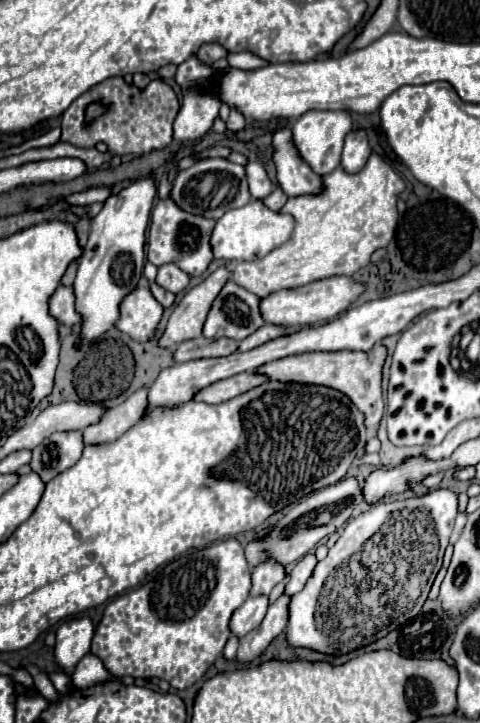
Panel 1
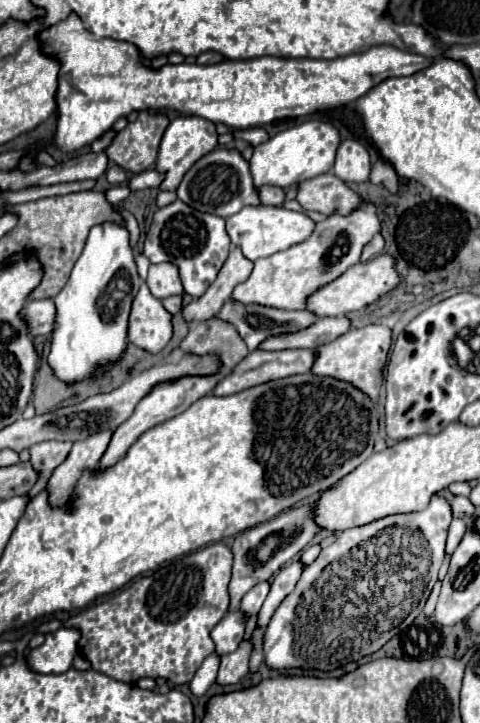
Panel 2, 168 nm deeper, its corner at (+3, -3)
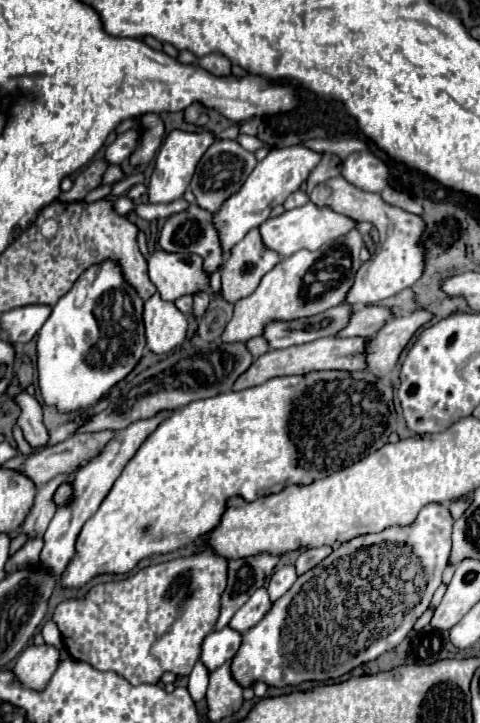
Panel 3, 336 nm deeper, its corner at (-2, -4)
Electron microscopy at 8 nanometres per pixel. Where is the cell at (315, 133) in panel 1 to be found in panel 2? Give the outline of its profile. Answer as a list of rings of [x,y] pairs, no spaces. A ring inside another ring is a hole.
[[[305,121],[301,125],[295,125],[291,129],[285,129],[271,137],[269,141],[255,147],[253,157],[249,161],[251,165],[251,177],[255,189],[263,185],[271,187],[291,187],[299,185],[301,181],[307,181],[311,177],[317,177],[321,173],[331,171],[335,161],[335,151],[339,147],[339,131],[325,123],[325,121]]]

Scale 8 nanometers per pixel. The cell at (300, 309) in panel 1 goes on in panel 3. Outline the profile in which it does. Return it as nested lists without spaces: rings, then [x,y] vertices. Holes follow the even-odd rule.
[[[342,176],[330,178],[322,184],[318,184],[312,194],[310,194],[310,202],[316,206],[324,206],[324,208],[332,208],[338,214],[344,214],[352,220],[368,220],[372,222],[378,232],[380,232],[380,246],[378,250],[370,256],[370,260],[366,260],[356,278],[352,288],[348,290],[348,296],[344,300],[344,304],[354,306],[354,304],[376,304],[380,300],[386,300],[390,296],[396,296],[398,292],[410,288],[420,276],[422,276],[422,268],[424,268],[424,252],[418,246],[420,242],[420,234],[424,230],[424,222],[420,216],[416,214],[408,214],[400,208],[388,206],[380,194],[374,192],[364,192],[352,184],[348,184]]]

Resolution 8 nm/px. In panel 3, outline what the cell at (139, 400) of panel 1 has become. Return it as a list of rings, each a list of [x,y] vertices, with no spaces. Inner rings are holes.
[[[74,472],[60,474],[60,476],[52,478],[50,482],[42,484],[36,492],[36,500],[34,500],[34,506],[32,506],[26,522],[22,524],[22,528],[12,532],[10,538],[14,538],[18,532],[26,532],[28,536],[42,536],[46,532],[56,508],[58,508],[58,504],[54,502],[56,488],[60,488],[60,484],[72,484],[72,482],[74,482]]]

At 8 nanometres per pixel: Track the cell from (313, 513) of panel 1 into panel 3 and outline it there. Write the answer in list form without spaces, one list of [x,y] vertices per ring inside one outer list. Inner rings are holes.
[[[264,552],[228,562],[228,588],[222,594],[222,612],[216,622],[216,630],[228,626],[232,616],[246,604],[246,600],[266,584],[280,558],[282,556]]]

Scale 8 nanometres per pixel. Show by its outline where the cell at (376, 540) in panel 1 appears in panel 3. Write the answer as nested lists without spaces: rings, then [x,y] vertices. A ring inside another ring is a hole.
[[[428,504],[410,526],[392,526],[384,532],[364,534],[344,542],[316,568],[298,576],[294,586],[274,602],[262,622],[242,634],[242,646],[232,660],[232,676],[236,682],[242,686],[250,686],[258,680],[268,686],[292,686],[308,680],[324,682],[394,650],[426,612],[432,594],[442,584],[442,572],[450,558],[452,524],[454,520],[448,506]]]

